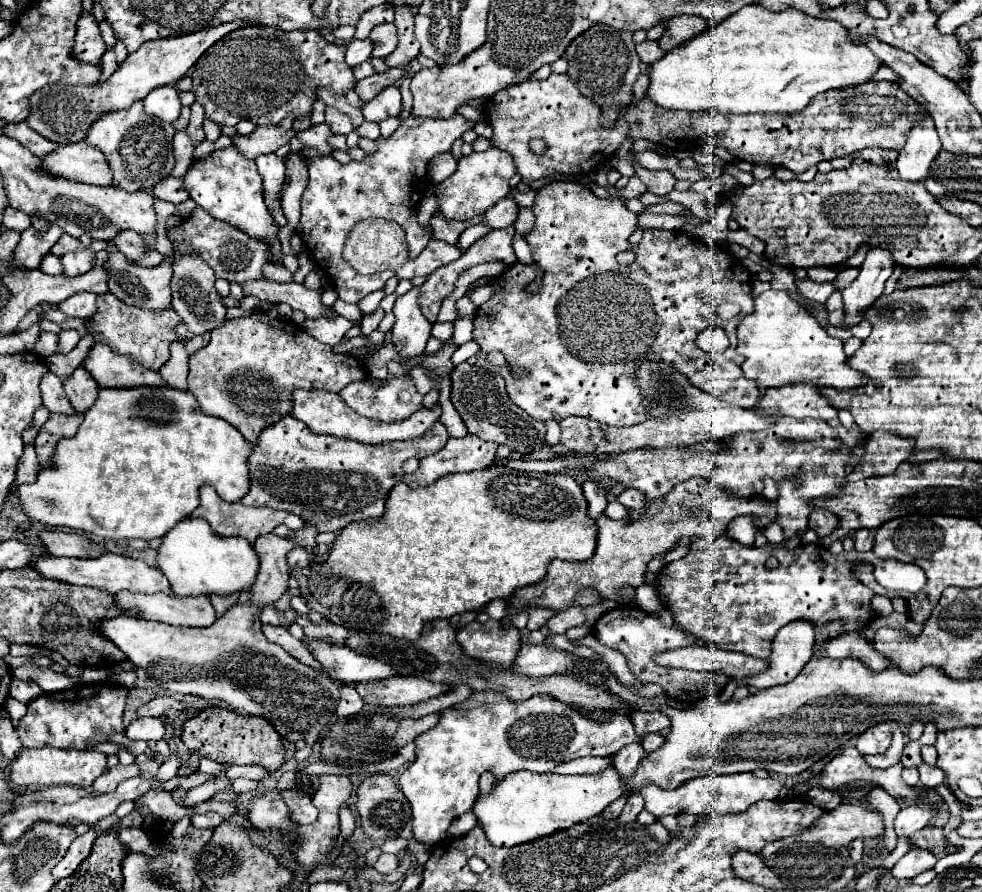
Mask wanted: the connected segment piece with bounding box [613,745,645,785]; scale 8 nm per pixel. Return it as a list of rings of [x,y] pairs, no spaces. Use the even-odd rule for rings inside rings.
[[[627,745],[627,747],[623,747],[617,755],[613,755],[613,765],[615,765],[615,769],[619,771],[619,777],[621,777],[621,781],[623,781],[625,785],[629,783],[629,777],[635,775],[643,753],[645,753],[645,751],[643,751],[641,745]]]

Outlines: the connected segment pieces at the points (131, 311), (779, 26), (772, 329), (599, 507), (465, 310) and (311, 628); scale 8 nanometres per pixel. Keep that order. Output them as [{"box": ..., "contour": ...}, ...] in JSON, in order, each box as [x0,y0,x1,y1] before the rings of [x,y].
[{"box":[89,293,181,371],"contour":[[[105,293],[101,295],[99,311],[89,321],[91,321],[91,331],[97,343],[105,343],[117,353],[131,355],[143,367],[157,371],[169,359],[169,343],[173,339],[179,339],[173,333],[173,327],[181,321],[181,317],[171,307],[169,311],[145,311],[145,309],[131,307],[119,301],[113,293]]]},{"box":[645,5,881,113],"contour":[[[747,5],[721,23],[711,25],[707,31],[681,43],[673,51],[667,51],[663,59],[651,63],[647,69],[649,87],[645,97],[663,109],[719,113],[797,113],[823,91],[869,81],[879,67],[881,61],[865,45],[857,45],[837,21],[817,19],[793,9],[773,13],[761,5]]]},{"box":[737,291,865,389],"contour":[[[765,291],[759,297],[753,299],[753,313],[745,315],[743,321],[737,327],[737,353],[745,357],[743,373],[751,381],[759,381],[763,387],[781,387],[789,383],[813,383],[813,385],[831,385],[837,389],[851,389],[859,387],[865,381],[865,377],[851,367],[845,365],[847,355],[843,353],[843,341],[833,339],[827,335],[827,331],[797,303],[789,297],[787,291]]]},{"box":[583,481,607,521],"contour":[[[585,481],[583,483],[583,493],[585,493],[585,499],[589,503],[589,517],[595,521],[607,507],[607,493],[605,489],[597,487],[593,481]]]},{"box":[457,285,477,317],"contour":[[[471,285],[469,289],[467,289],[467,293],[457,301],[457,311],[459,311],[459,317],[465,317],[465,315],[475,315],[475,311],[477,311],[477,307],[471,303],[471,293],[475,291],[475,285]]]},{"box":[297,617,349,645],"contour":[[[297,617],[297,623],[303,627],[307,637],[319,637],[319,639],[325,639],[327,643],[343,645],[349,635],[349,631],[345,627],[335,625],[335,623],[311,623],[305,617]]]}]

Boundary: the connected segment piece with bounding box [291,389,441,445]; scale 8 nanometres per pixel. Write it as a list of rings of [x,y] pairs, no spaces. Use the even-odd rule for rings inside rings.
[[[295,389],[293,391],[293,409],[291,409],[291,415],[295,419],[303,421],[309,427],[309,431],[313,431],[315,435],[331,435],[331,437],[339,437],[339,439],[353,439],[353,441],[359,441],[359,443],[377,445],[377,443],[385,443],[385,441],[405,441],[405,439],[421,437],[439,419],[441,407],[437,405],[435,409],[417,411],[409,419],[399,421],[399,423],[379,423],[379,421],[373,421],[373,419],[357,415],[349,405],[343,403],[343,399],[337,393]]]

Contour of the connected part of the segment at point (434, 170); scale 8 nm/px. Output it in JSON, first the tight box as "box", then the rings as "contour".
{"box":[429,153,457,183],"contour":[[[451,153],[437,155],[435,159],[429,161],[429,179],[431,183],[441,183],[445,181],[453,171],[457,169],[457,161],[451,157]]]}

